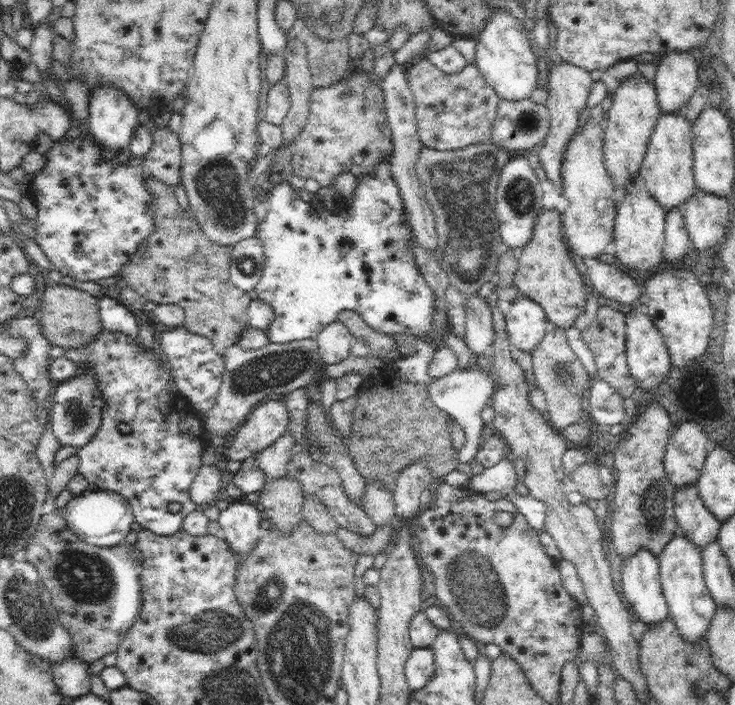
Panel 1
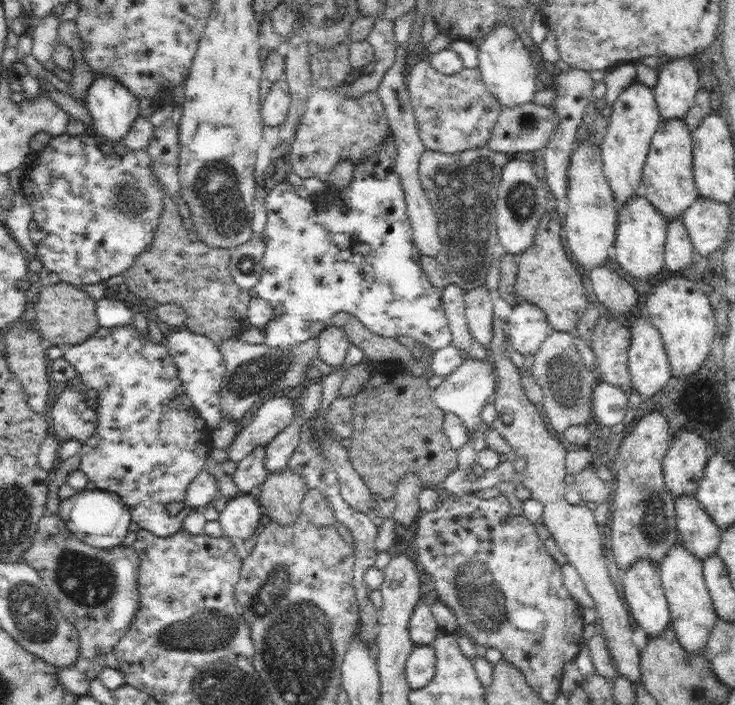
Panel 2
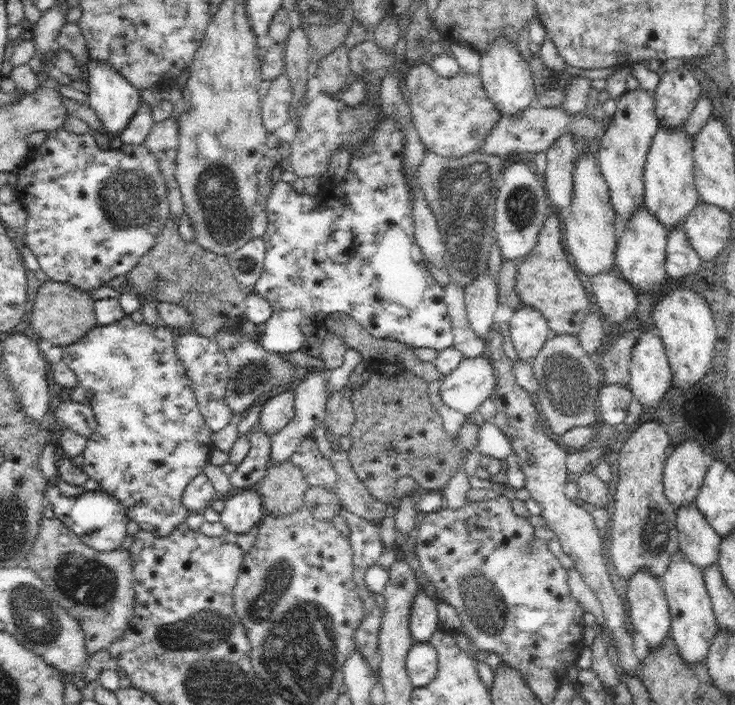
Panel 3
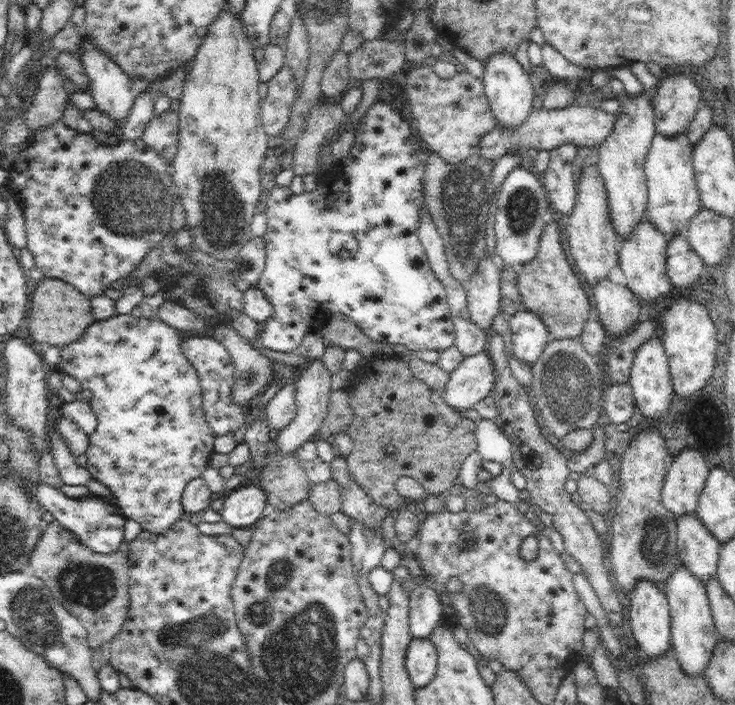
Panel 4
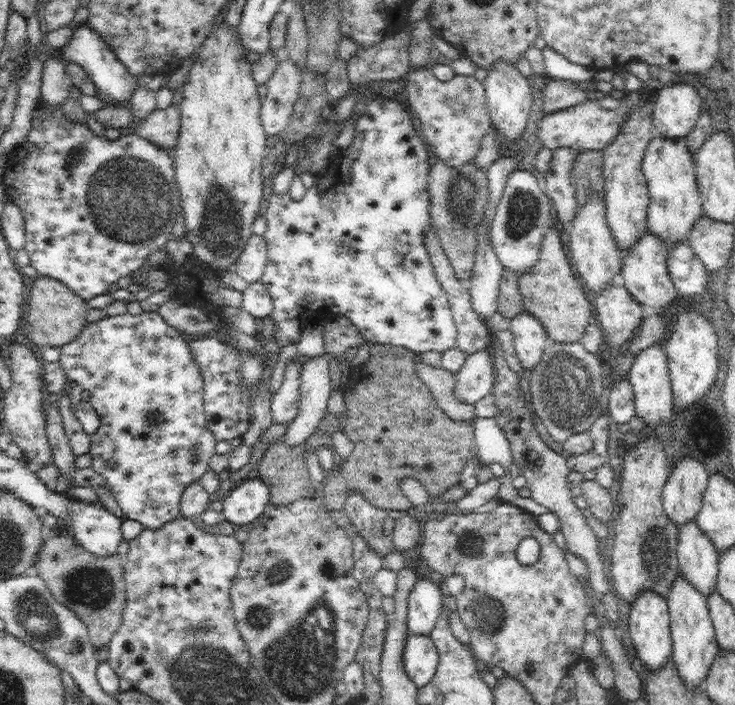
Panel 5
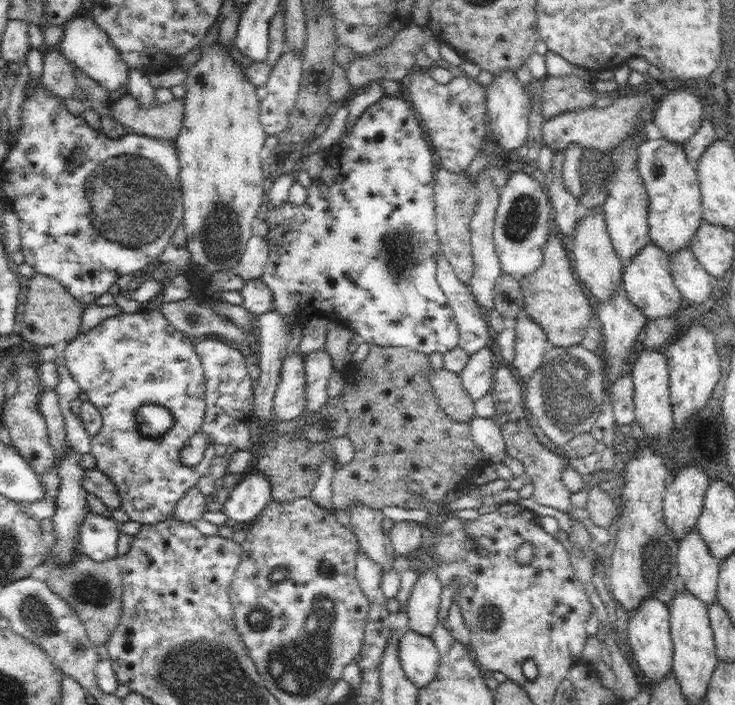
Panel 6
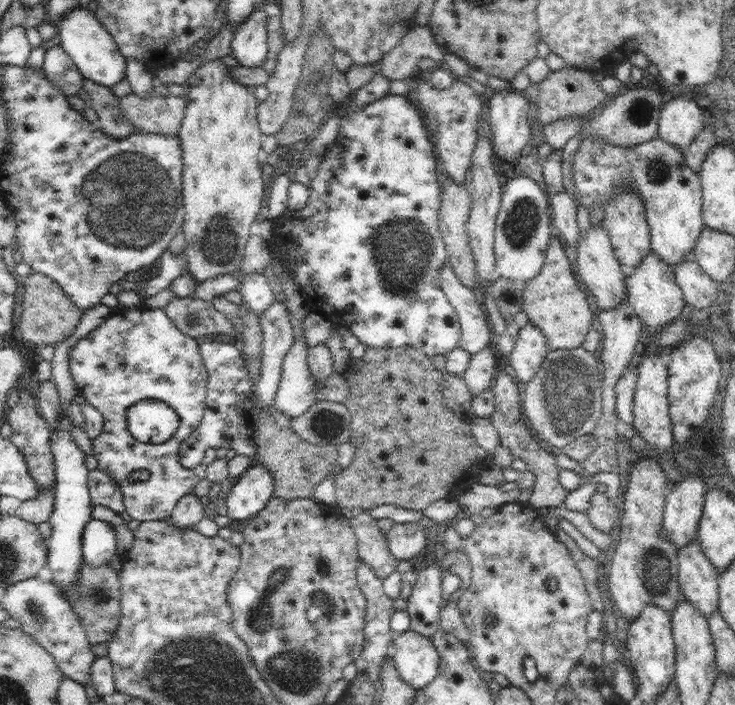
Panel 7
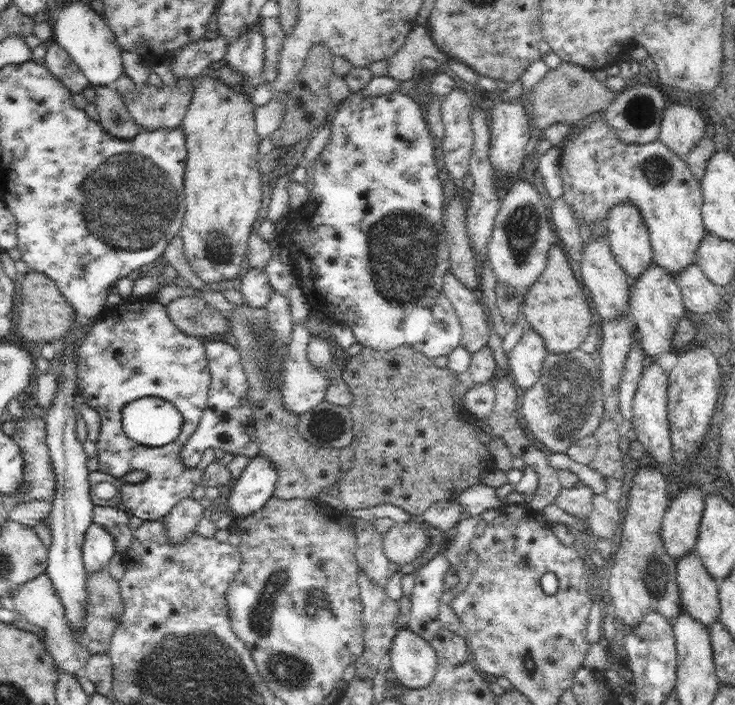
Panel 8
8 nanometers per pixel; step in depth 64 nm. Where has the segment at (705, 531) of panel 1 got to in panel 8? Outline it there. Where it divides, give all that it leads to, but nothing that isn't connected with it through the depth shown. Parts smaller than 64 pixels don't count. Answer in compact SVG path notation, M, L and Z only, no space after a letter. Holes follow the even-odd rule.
M695 548L677 558L677 590L681 606L699 624L709 628L719 618L719 592L717 580L707 572Z

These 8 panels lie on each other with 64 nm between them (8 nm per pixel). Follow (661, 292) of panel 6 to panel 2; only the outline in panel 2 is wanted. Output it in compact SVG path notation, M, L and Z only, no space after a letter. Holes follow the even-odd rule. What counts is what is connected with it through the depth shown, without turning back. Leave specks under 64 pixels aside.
M635 194L633 200L623 202L617 208L617 228L615 228L615 262L621 270L629 272L639 280L653 280L665 272L665 238L667 238L667 218L663 218L645 194Z

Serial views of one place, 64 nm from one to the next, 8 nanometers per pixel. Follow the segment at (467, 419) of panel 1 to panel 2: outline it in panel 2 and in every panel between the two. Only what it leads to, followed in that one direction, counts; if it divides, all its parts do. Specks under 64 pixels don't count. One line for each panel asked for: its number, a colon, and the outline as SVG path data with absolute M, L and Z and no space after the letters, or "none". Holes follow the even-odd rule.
2: M465 360L455 372L445 376L437 388L431 390L431 400L435 402L437 408L441 408L445 414L455 414L461 424L467 428L467 444L463 444L461 450L457 450L457 470L449 472L449 476L443 480L443 488L453 496L461 498L467 492L473 492L475 488L469 484L467 474L471 472L471 464L477 460L477 448L479 448L479 436L481 436L481 410L483 406L491 400L495 392L495 376L491 370L489 362L475 362L475 360Z

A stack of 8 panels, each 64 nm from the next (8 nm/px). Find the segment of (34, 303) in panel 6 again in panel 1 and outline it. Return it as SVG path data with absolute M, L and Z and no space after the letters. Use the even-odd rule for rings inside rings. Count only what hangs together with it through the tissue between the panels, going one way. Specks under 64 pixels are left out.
M59 284L49 286L43 294L43 306L41 306L45 336L63 350L77 350L95 342L99 328L103 328L97 298L99 296L89 296L89 292L81 292L69 286L59 286Z

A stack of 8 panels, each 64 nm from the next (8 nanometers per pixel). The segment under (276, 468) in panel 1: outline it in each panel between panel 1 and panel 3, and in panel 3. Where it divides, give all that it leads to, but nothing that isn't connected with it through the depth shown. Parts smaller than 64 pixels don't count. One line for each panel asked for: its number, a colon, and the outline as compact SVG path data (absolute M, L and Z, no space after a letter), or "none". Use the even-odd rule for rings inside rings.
2: M295 416L295 420L281 430L273 442L269 442L265 446L265 456L263 456L263 466L267 468L269 474L279 474L287 468L287 460L291 460L295 448L297 448L297 434L299 434L299 426L301 426L301 418Z
3: M307 370L301 374L301 380L297 382L297 390L295 390L295 396L293 396L293 404L295 404L295 412L293 412L293 418L291 422L281 428L277 434L271 436L271 454L269 454L269 466L279 466L283 462L287 462L295 450L297 450L297 444L303 440L303 438L311 438L311 432L313 432L313 426L323 422L325 418L325 408L327 408L327 372L319 372L319 370Z

